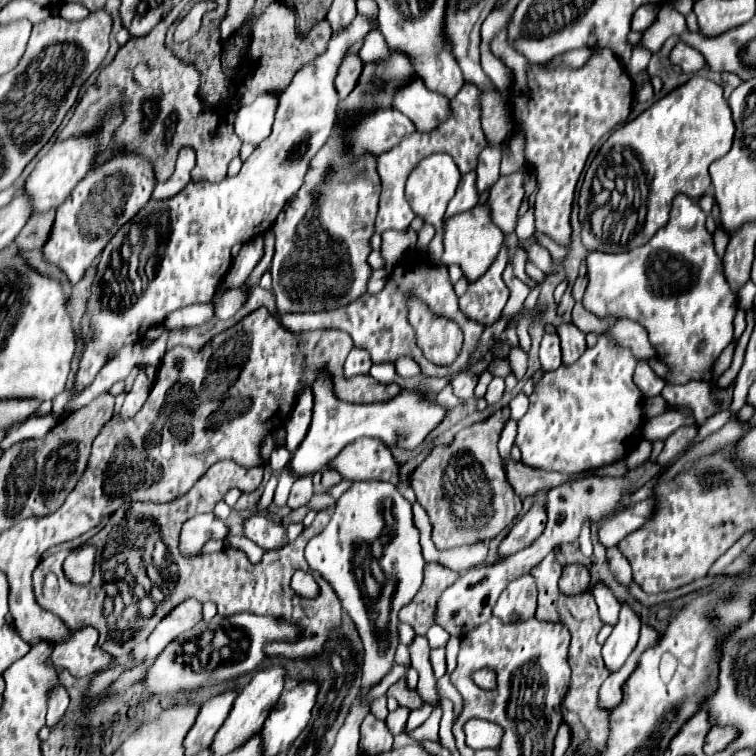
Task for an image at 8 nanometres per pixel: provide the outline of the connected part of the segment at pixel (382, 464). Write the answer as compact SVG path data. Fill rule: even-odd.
M357 439L349 443L327 469L337 471L343 479L351 481L389 481L397 485L397 469L389 447L377 439Z

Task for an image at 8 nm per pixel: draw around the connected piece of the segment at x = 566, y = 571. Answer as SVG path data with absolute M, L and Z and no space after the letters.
M565 565L563 567L559 589L565 595L579 595L579 593L583 593L587 583L589 583L587 567L583 567L583 565Z

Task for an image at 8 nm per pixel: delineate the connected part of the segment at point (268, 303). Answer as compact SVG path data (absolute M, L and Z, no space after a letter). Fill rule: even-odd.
M255 287L253 293L251 293L251 307L249 307L249 311L255 311L257 307L267 307L275 315L277 311L275 311L275 297L273 297L273 293L267 293L261 287Z

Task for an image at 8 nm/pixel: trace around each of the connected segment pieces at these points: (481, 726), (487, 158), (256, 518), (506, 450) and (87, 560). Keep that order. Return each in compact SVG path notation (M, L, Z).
M471 719L465 724L466 743L472 749L483 748L483 742L491 742L497 748L501 742L503 729L495 723Z
M485 147L479 157L477 157L477 181L475 187L479 191L479 195L483 191L489 191L493 187L493 183L497 183L499 179L499 163L501 163L501 151L495 147Z
M261 513L259 515L251 515L249 519L245 519L243 521L243 529L245 529L245 537L251 539L263 551L279 549L279 547L283 547L287 543L283 523L275 523L275 521L267 519Z
M509 419L505 423L505 427L501 431L501 439L499 439L499 453L501 453L501 457L509 457L513 441L515 441L515 435L517 435L517 421Z
M83 545L77 551L73 551L65 563L63 563L63 571L65 577L73 583L73 585L87 585L89 579L93 577L93 565L95 565L95 545Z

